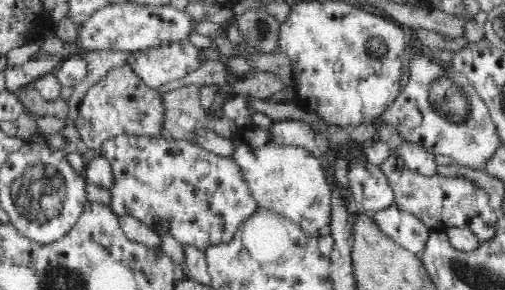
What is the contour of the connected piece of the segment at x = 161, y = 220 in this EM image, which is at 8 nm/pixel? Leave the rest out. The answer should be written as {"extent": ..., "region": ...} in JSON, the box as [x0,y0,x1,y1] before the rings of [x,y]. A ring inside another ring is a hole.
{"extent":[99,132,257,252],"region":[[[163,132],[152,135],[118,134],[107,137],[100,144],[99,153],[110,163],[112,179],[107,187],[107,206],[112,213],[119,218],[134,217],[161,235],[173,237],[198,251],[206,252],[209,247],[222,242],[227,246],[233,244],[237,229],[257,207],[248,184],[240,176],[240,169],[232,159],[212,153],[188,138],[173,138]]]}

